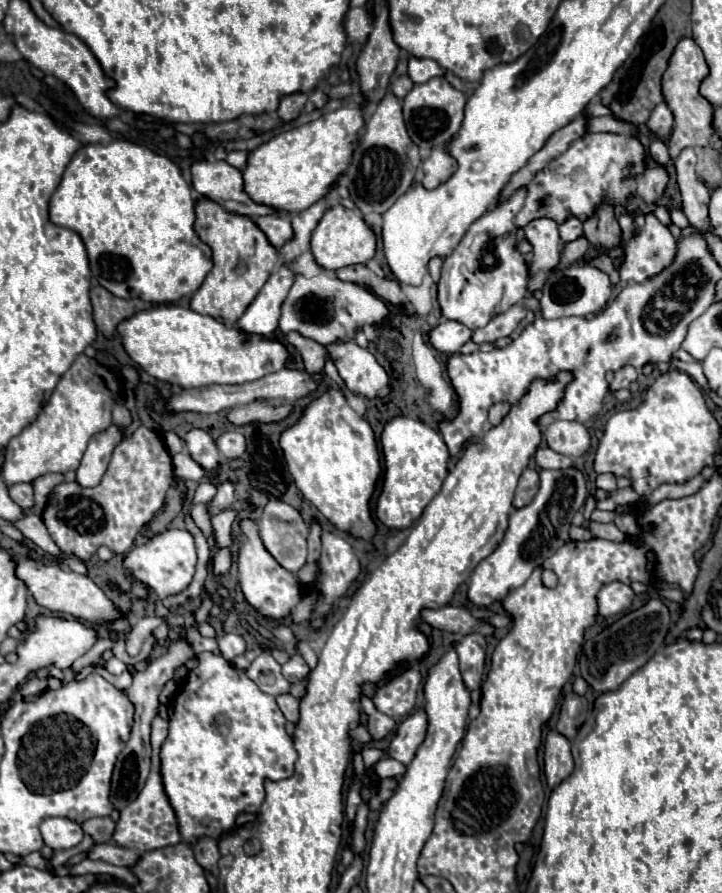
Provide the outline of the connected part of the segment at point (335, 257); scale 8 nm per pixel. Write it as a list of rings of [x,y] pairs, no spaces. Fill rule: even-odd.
[[[337,204],[323,214],[317,228],[313,230],[311,252],[319,266],[327,270],[339,270],[345,266],[365,264],[367,260],[371,260],[377,252],[377,238],[375,238],[375,232],[369,228],[369,224],[355,210],[349,210]]]

